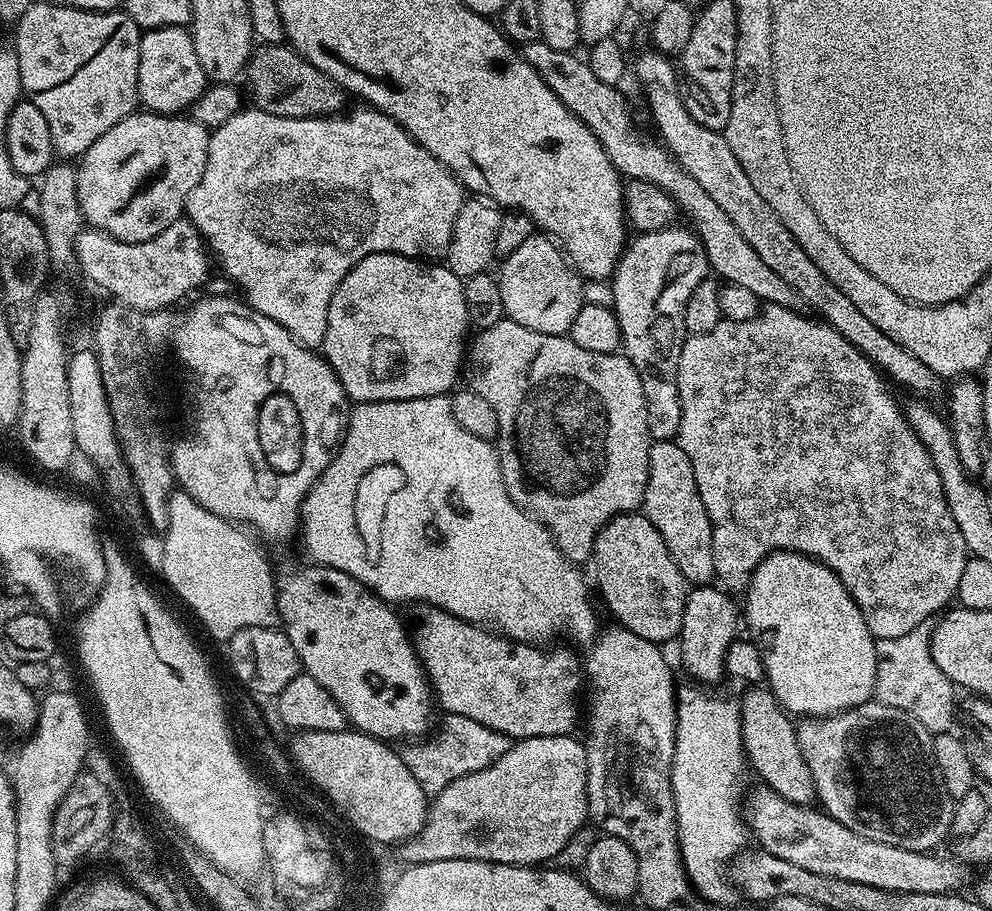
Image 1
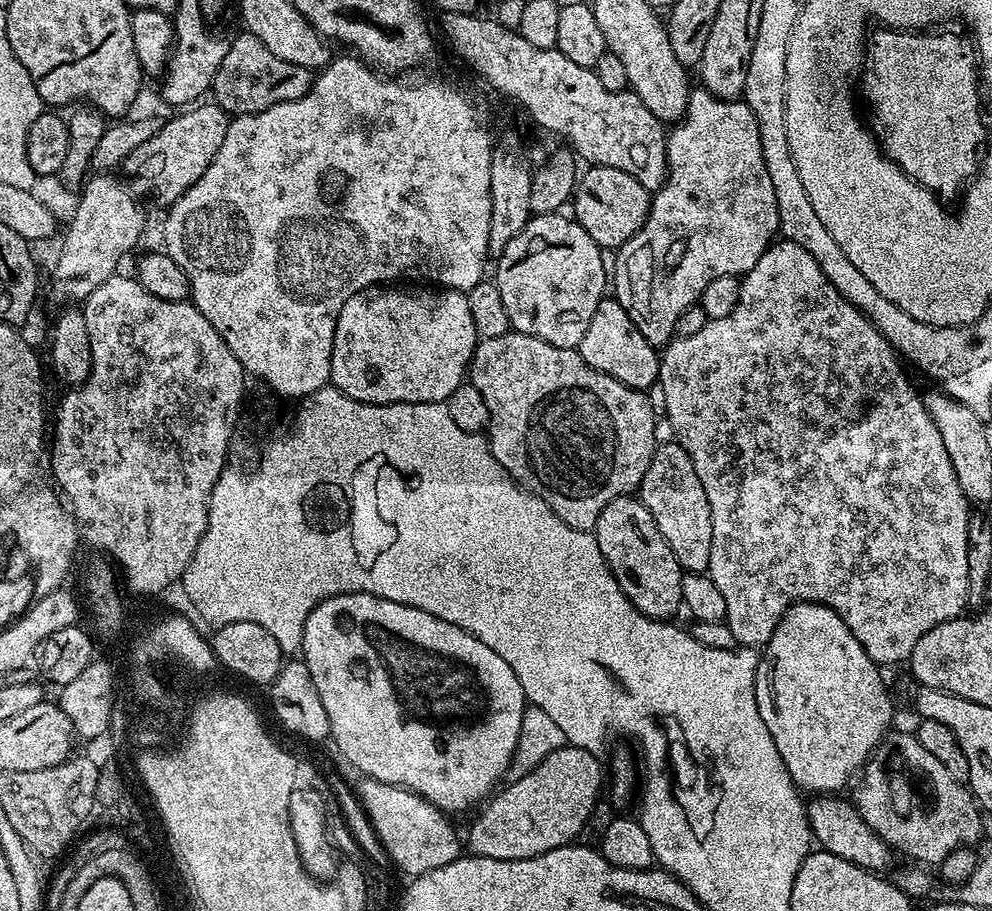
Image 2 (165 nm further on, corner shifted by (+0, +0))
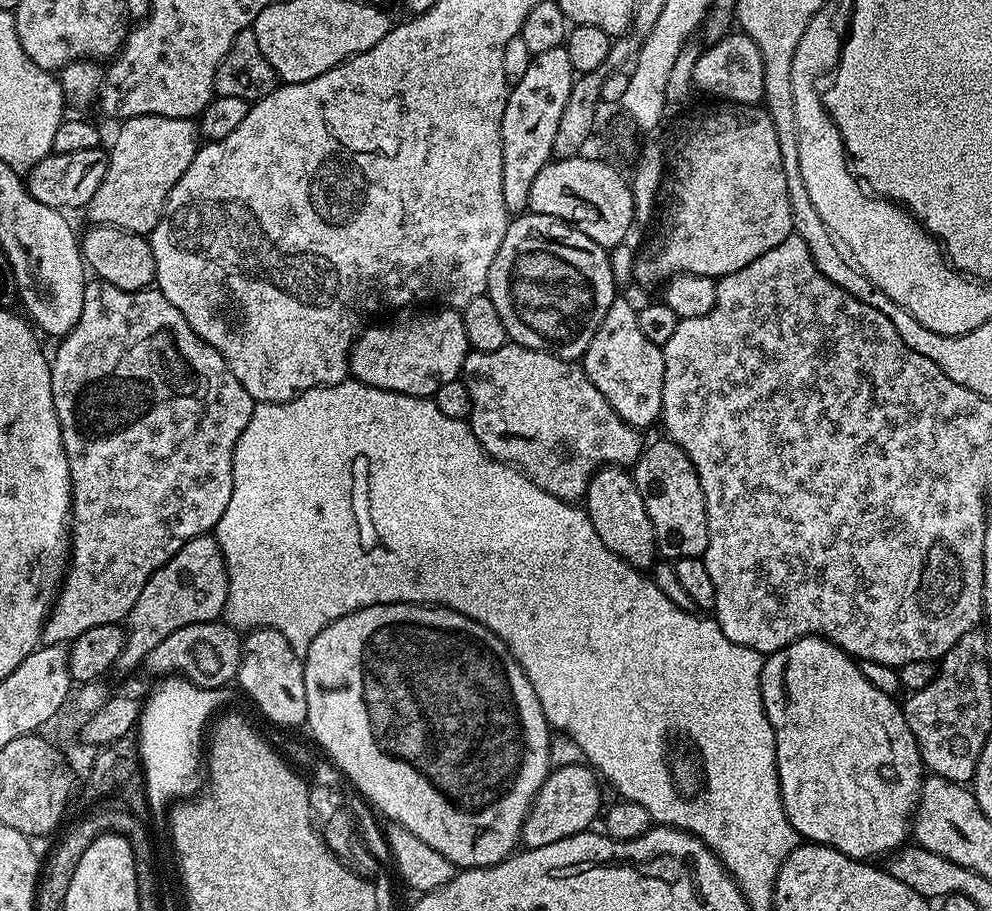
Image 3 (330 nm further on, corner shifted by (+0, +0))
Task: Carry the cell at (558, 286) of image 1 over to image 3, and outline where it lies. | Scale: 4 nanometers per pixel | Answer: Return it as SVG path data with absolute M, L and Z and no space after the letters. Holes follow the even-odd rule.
M533 211L517 215L509 223L506 238L502 238L502 246L498 246L498 254L494 254L486 293L494 302L494 307L502 318L502 326L506 326L509 341L514 344L521 344L524 348L533 348L539 352L553 352L555 356L560 356L564 360L579 361L590 346L590 338L594 338L594 334L598 334L598 326L602 326L602 318L606 318L606 310L610 310L610 306L618 299L616 276L612 273L612 264L608 261L608 256L610 256L609 249L603 248L598 242L594 242L594 238L586 238L586 234L582 234L582 230L578 230L573 224L568 224L565 220L559 220L553 216L543 216Z

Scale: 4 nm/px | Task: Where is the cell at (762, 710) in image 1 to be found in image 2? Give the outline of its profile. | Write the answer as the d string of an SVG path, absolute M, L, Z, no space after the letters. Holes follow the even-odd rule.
M820 794L807 801L808 821L812 827L812 839L823 851L834 854L838 858L846 858L846 862L854 862L859 868L877 874L887 873L887 868L892 864L894 850L858 814L858 810L851 803L836 800L835 795Z

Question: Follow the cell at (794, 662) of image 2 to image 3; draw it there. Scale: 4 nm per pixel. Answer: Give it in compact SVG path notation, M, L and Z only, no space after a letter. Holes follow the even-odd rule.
M803 636L765 659L762 666L762 702L770 718L770 726L774 730L776 769L780 779L782 806L786 810L786 818L790 818L790 826L794 826L794 830L805 841L825 844L827 848L833 848L850 858L865 862L875 861L875 856L887 857L897 848L904 847L910 836L910 821L913 819L916 805L920 803L920 786L924 783L926 769L920 761L918 742L914 734L910 734L910 726L906 726L903 707L893 697L882 694L882 690L878 690L878 686L872 685L866 674L862 674L859 663L853 657L842 651L837 644L825 640L823 636Z

